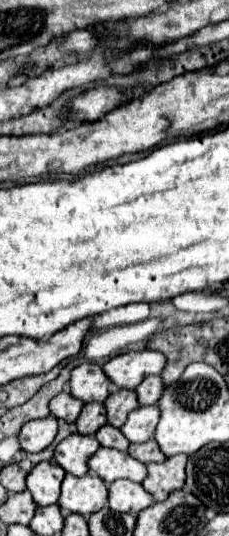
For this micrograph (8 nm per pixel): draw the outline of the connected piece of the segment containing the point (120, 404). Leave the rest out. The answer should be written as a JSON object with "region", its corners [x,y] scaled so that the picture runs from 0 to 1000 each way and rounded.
{"region":[[[511,726],[493,729],[467,748],[467,789],[493,797],[537,797],[555,774],[607,759],[598,752],[598,733],[590,729],[546,729],[546,726]]]}

